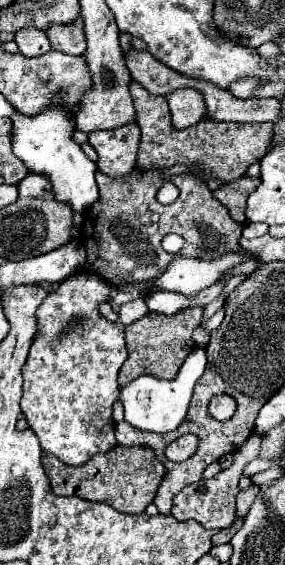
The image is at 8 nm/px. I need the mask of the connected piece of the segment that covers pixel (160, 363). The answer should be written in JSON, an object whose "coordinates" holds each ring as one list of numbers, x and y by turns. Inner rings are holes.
{"coordinates":[[190,308,190,310,180,310,174,316,166,314,146,314,138,322,126,326,126,346,128,346,128,360,120,368,118,374,118,388,124,388,128,382,142,374,150,374,162,380,170,380,178,374,182,362,186,356,194,350,192,342,192,330,200,324,202,320,202,308]]}

